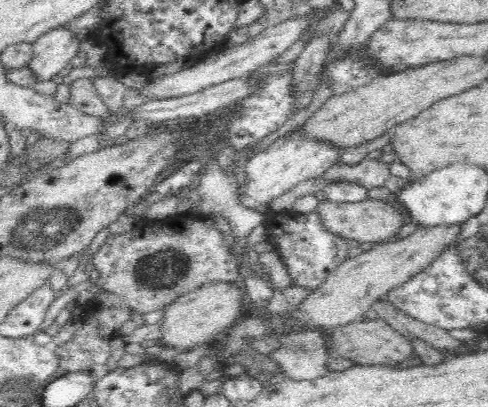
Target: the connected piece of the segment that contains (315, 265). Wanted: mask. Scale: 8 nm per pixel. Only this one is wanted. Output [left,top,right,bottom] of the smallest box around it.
[264,210,354,290]

